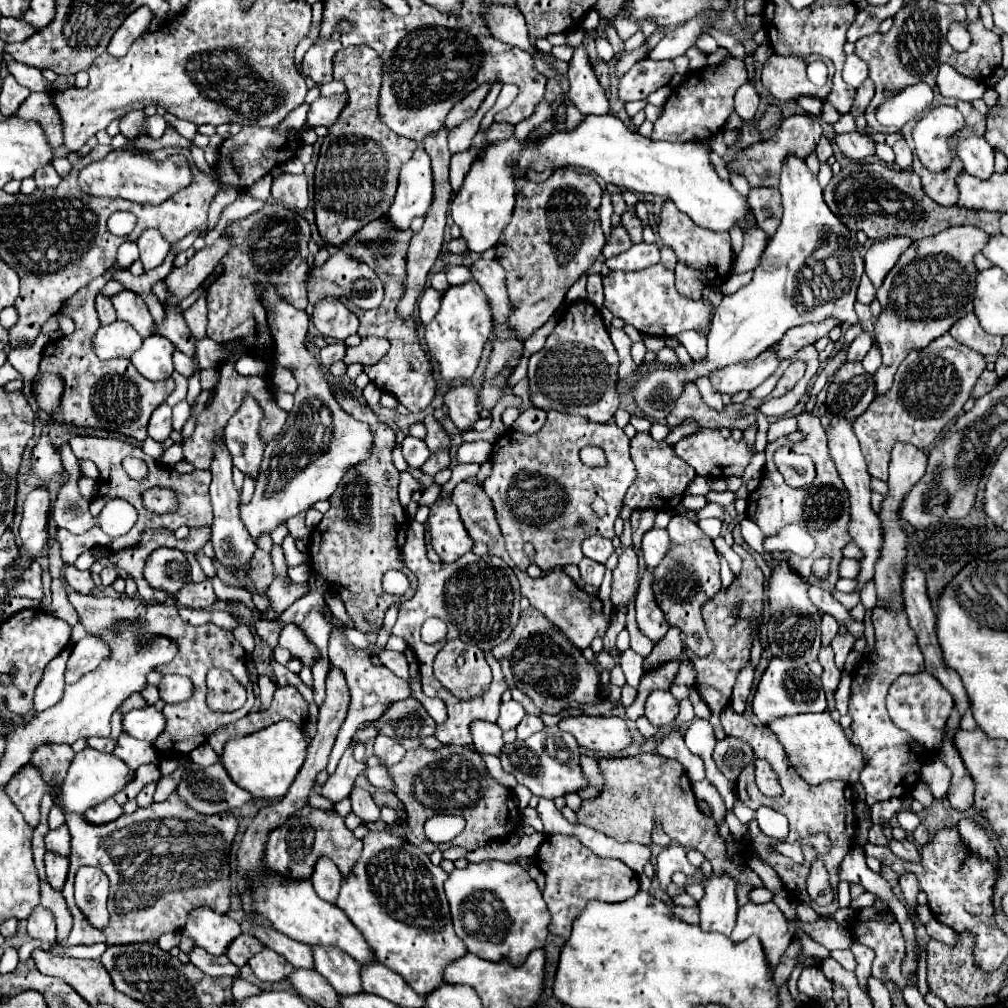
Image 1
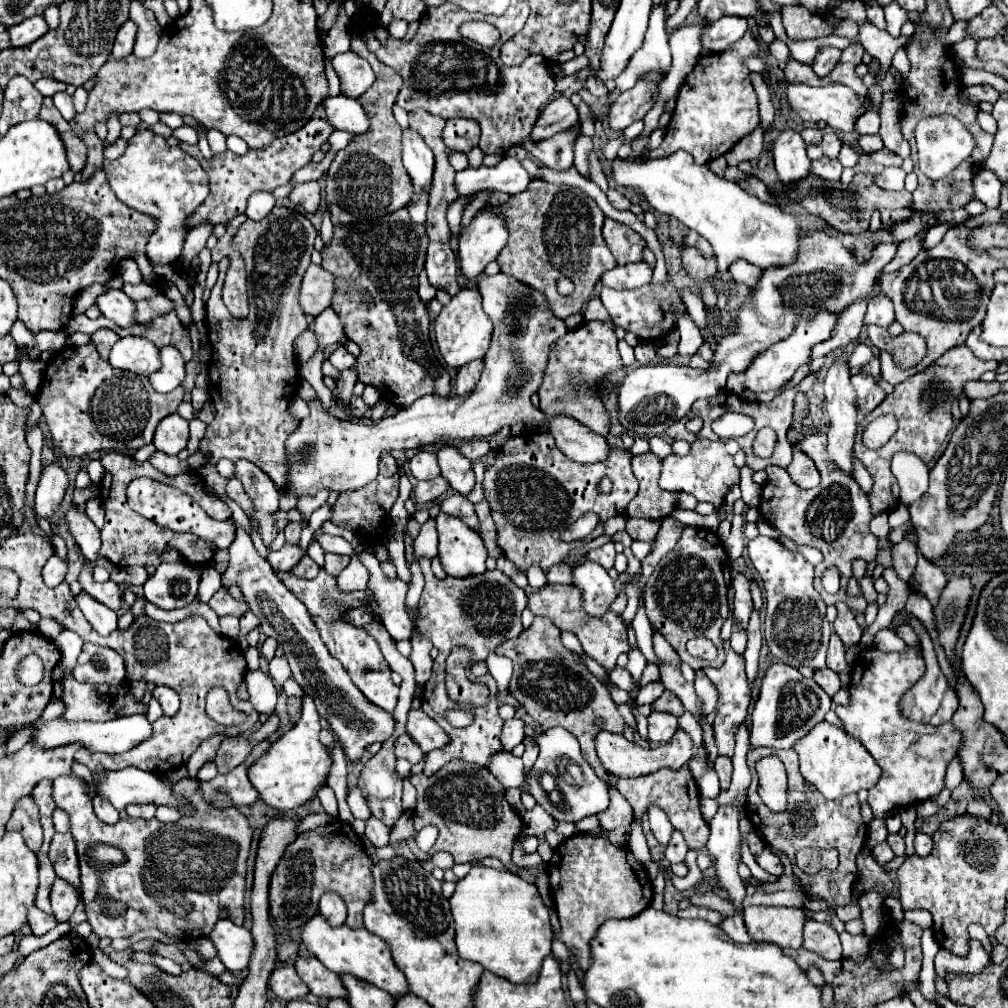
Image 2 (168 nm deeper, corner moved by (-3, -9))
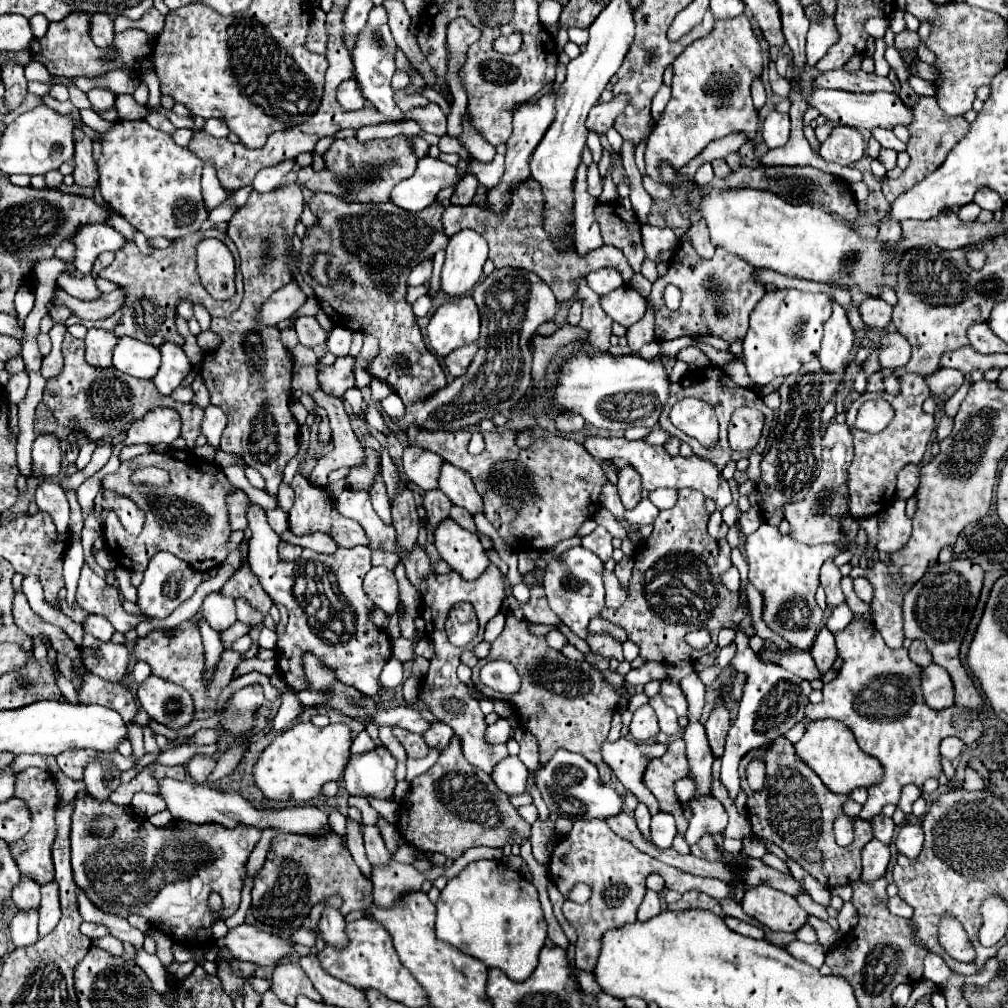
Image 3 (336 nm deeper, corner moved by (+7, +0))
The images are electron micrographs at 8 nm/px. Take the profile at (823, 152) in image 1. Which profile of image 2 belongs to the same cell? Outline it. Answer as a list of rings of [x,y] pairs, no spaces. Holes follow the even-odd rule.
[[[824,133],[824,139],[822,139],[822,151],[824,151],[826,157],[836,159],[838,153],[840,153],[840,147],[842,147],[842,143],[840,143],[840,139],[838,139],[836,133]]]

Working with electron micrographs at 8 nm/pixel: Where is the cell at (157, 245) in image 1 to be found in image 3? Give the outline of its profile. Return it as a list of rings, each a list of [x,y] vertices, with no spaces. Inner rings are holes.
[[[118,120],[108,132],[102,134],[102,154],[98,158],[98,170],[100,192],[106,204],[120,212],[120,216],[124,216],[146,238],[164,236],[168,240],[174,240],[178,236],[198,232],[200,226],[208,220],[208,210],[200,190],[202,160],[188,148],[176,146],[170,134],[152,128],[146,120]]]

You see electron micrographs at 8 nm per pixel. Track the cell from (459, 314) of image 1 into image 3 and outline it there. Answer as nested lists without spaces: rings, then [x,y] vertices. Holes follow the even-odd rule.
[[[470,294],[450,298],[442,304],[428,324],[428,342],[432,351],[440,360],[454,348],[470,344],[478,338],[480,332],[480,314],[476,302]]]

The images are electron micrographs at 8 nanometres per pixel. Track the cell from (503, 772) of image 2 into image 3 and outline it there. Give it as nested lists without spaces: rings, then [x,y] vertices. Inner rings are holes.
[[[508,756],[506,760],[502,760],[502,764],[498,764],[498,768],[494,768],[492,780],[508,796],[524,794],[528,782],[528,768],[520,762],[518,756]]]

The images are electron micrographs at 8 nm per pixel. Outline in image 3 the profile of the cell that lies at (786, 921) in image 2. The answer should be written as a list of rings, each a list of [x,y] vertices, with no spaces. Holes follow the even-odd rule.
[[[766,884],[748,888],[742,908],[746,914],[774,932],[796,932],[806,924],[808,918],[804,908],[800,908],[792,896],[786,896],[784,892]]]

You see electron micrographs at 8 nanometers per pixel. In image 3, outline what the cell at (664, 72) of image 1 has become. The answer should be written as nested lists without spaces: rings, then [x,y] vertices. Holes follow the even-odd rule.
[[[618,96],[608,104],[596,104],[588,114],[586,128],[596,134],[606,134],[612,128],[618,112],[622,112],[622,106],[626,106],[626,96]]]

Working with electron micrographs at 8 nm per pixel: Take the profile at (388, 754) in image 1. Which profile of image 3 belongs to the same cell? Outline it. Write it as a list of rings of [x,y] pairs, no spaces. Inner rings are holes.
[[[394,728],[394,736],[402,742],[402,746],[408,752],[408,758],[424,758],[428,754],[428,744],[424,742],[424,738],[420,734],[408,732],[404,728]]]

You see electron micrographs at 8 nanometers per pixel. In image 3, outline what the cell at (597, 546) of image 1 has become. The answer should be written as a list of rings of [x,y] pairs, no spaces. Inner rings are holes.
[[[596,526],[596,530],[582,540],[582,546],[592,550],[594,554],[600,556],[602,562],[606,562],[608,558],[612,558],[612,544],[610,542],[612,542],[612,534],[606,528]]]

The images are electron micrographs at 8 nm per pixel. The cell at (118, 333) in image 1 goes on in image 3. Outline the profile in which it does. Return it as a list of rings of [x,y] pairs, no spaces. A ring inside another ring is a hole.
[[[128,336],[120,338],[114,348],[114,366],[134,378],[154,378],[160,368],[160,350]]]

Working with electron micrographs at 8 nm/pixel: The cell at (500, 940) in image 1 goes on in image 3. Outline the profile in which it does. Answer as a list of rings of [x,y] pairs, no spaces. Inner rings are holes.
[[[498,860],[472,862],[448,880],[436,910],[436,936],[440,940],[482,960],[488,968],[504,970],[514,982],[524,982],[536,970],[548,926],[534,884],[520,872],[508,870]]]

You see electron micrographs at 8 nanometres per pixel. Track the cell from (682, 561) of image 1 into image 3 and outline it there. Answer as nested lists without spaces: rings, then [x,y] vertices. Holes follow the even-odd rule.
[[[682,488],[674,508],[662,510],[654,522],[652,536],[642,542],[642,548],[634,552],[634,568],[628,584],[628,598],[618,610],[604,608],[600,616],[626,630],[628,640],[640,648],[640,656],[646,662],[696,662],[700,656],[710,654],[716,648],[718,630],[748,626],[744,632],[748,638],[756,634],[750,604],[742,602],[740,592],[730,592],[716,568],[718,542],[708,534],[710,512],[706,510],[706,498],[692,488]],[[708,628],[712,644],[704,650],[694,650],[686,644],[684,636],[692,630]]]

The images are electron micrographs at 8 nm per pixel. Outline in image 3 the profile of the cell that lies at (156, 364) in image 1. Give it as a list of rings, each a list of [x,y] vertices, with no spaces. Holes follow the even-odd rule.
[[[166,342],[160,346],[160,352],[162,366],[154,376],[154,384],[162,394],[172,394],[182,384],[182,380],[192,372],[192,364],[178,344]]]

